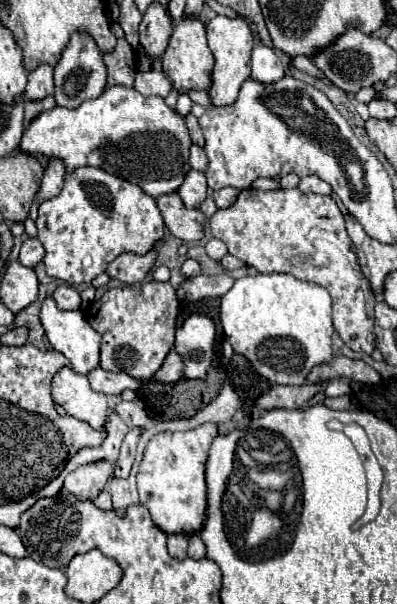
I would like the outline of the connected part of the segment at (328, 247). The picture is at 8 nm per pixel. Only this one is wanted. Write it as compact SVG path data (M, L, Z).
M250 187L240 191L234 205L226 209L218 209L210 217L210 227L212 227L212 235L228 245L228 253L242 259L248 267L254 267L260 273L290 273L300 281L310 281L326 287L332 297L334 329L338 331L342 341L354 351L364 351L364 353L374 351L372 329L374 329L376 295L368 279L360 271L360 263L356 259L352 241L346 233L344 215L340 213L336 201L330 195L302 193L300 189L258 191Z

